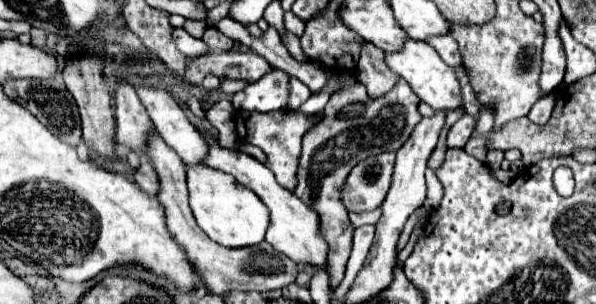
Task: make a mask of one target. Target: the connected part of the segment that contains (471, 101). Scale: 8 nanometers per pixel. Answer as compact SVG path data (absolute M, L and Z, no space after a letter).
M461 66L461 68L455 68L455 72L457 72L457 78L459 78L459 82L461 82L465 112L467 112L467 114L471 114L475 120L479 120L479 108L481 108L481 104L479 104L479 100L477 100L477 96L475 96L475 92L473 92L473 88L471 88L471 84L469 84L467 72L465 72L465 68L463 68L463 66Z

